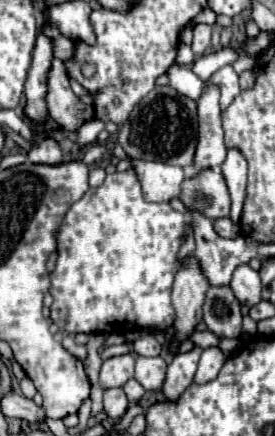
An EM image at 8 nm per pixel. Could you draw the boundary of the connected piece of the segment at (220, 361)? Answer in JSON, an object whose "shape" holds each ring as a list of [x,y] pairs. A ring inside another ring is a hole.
{"shape":[[[205,348],[203,354],[201,354],[201,360],[199,360],[195,382],[205,384],[205,382],[217,378],[223,364],[225,364],[225,356],[223,356],[223,352],[219,348]]]}

